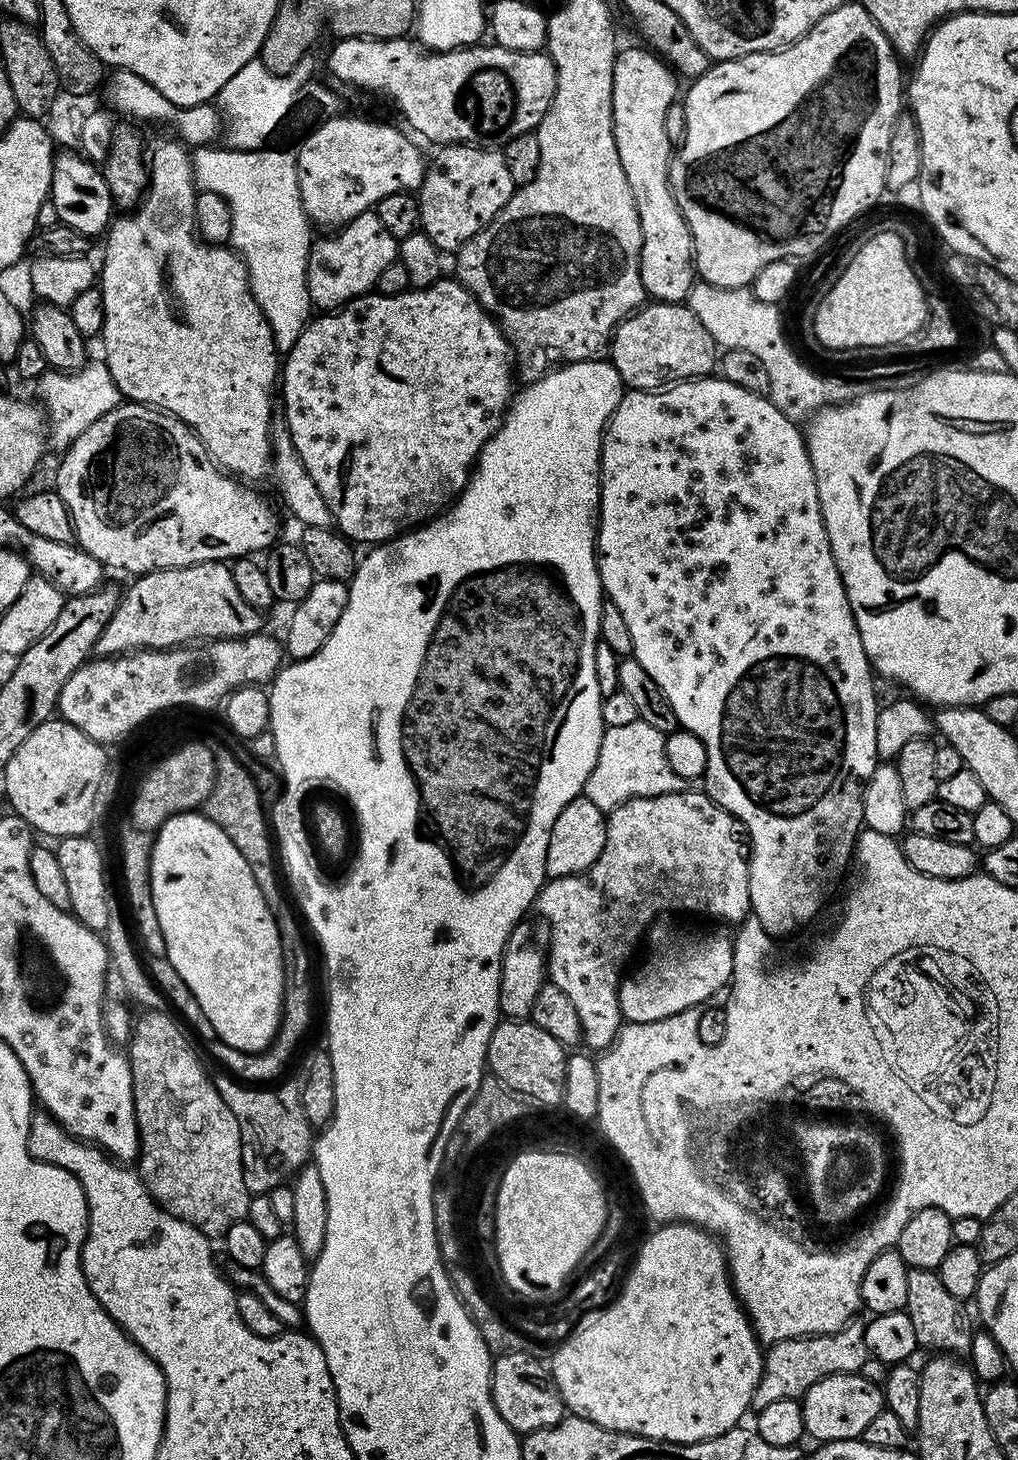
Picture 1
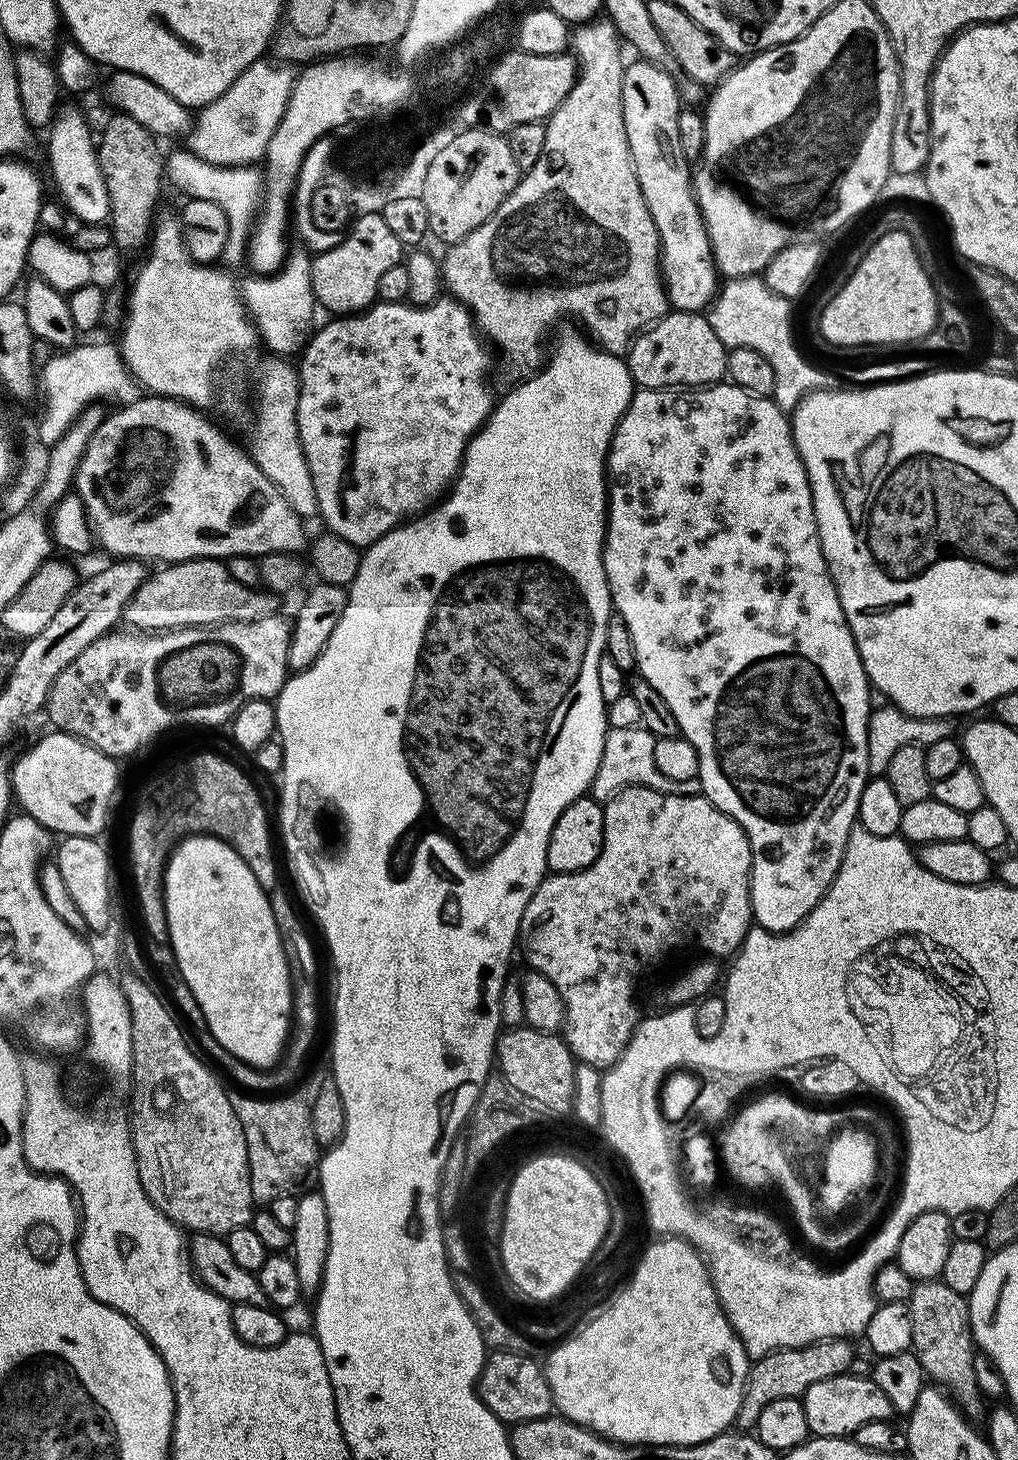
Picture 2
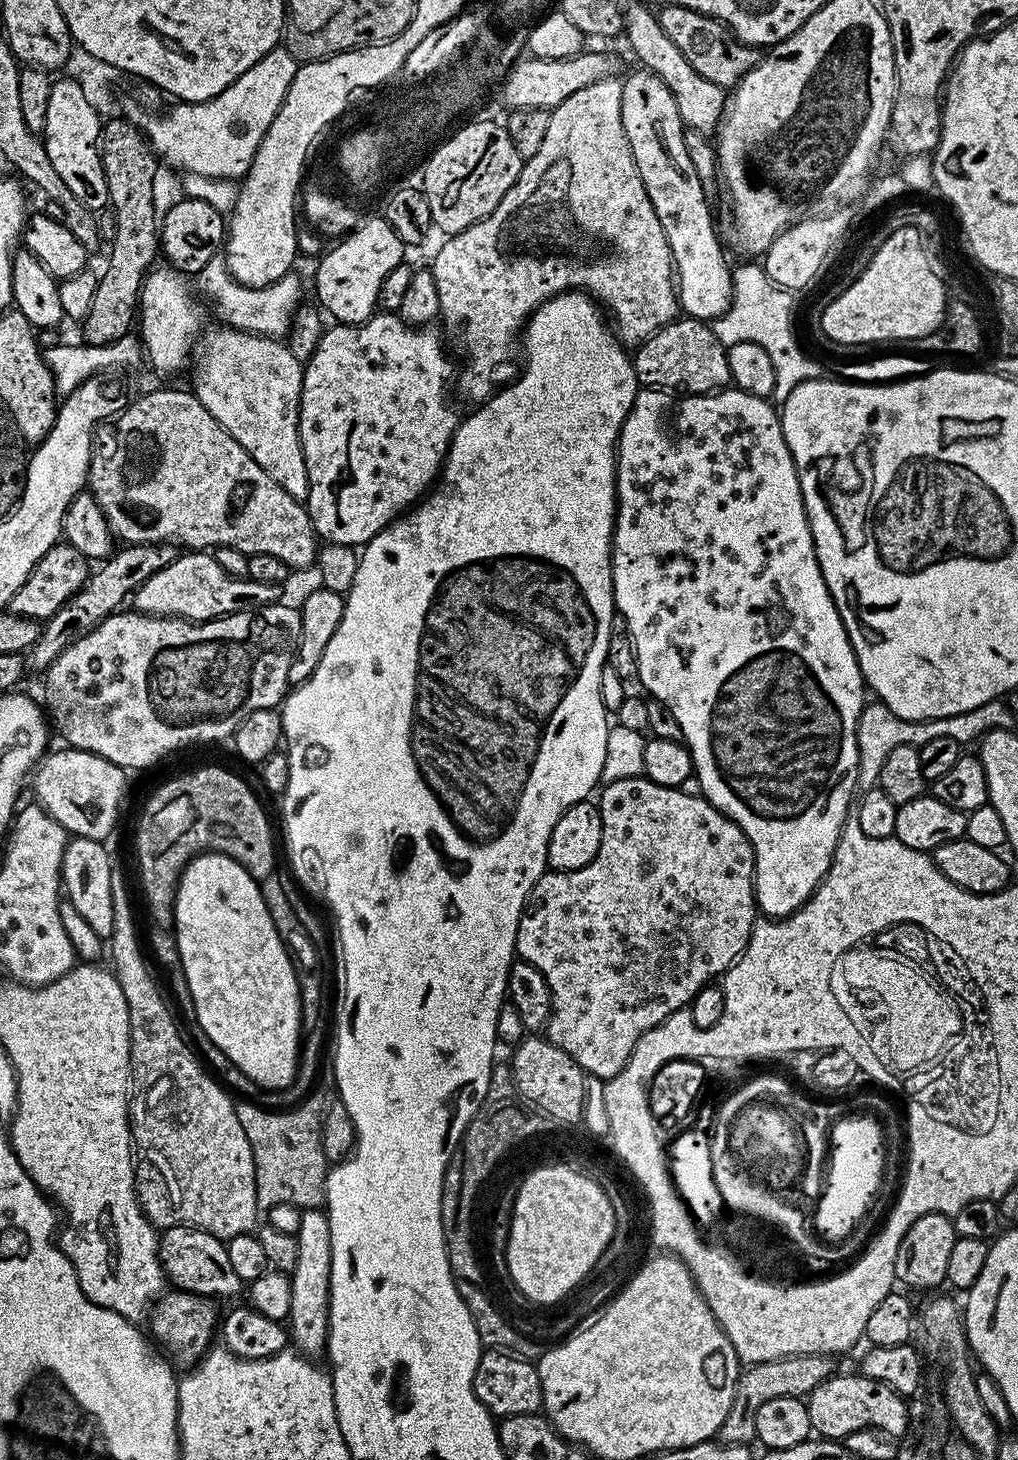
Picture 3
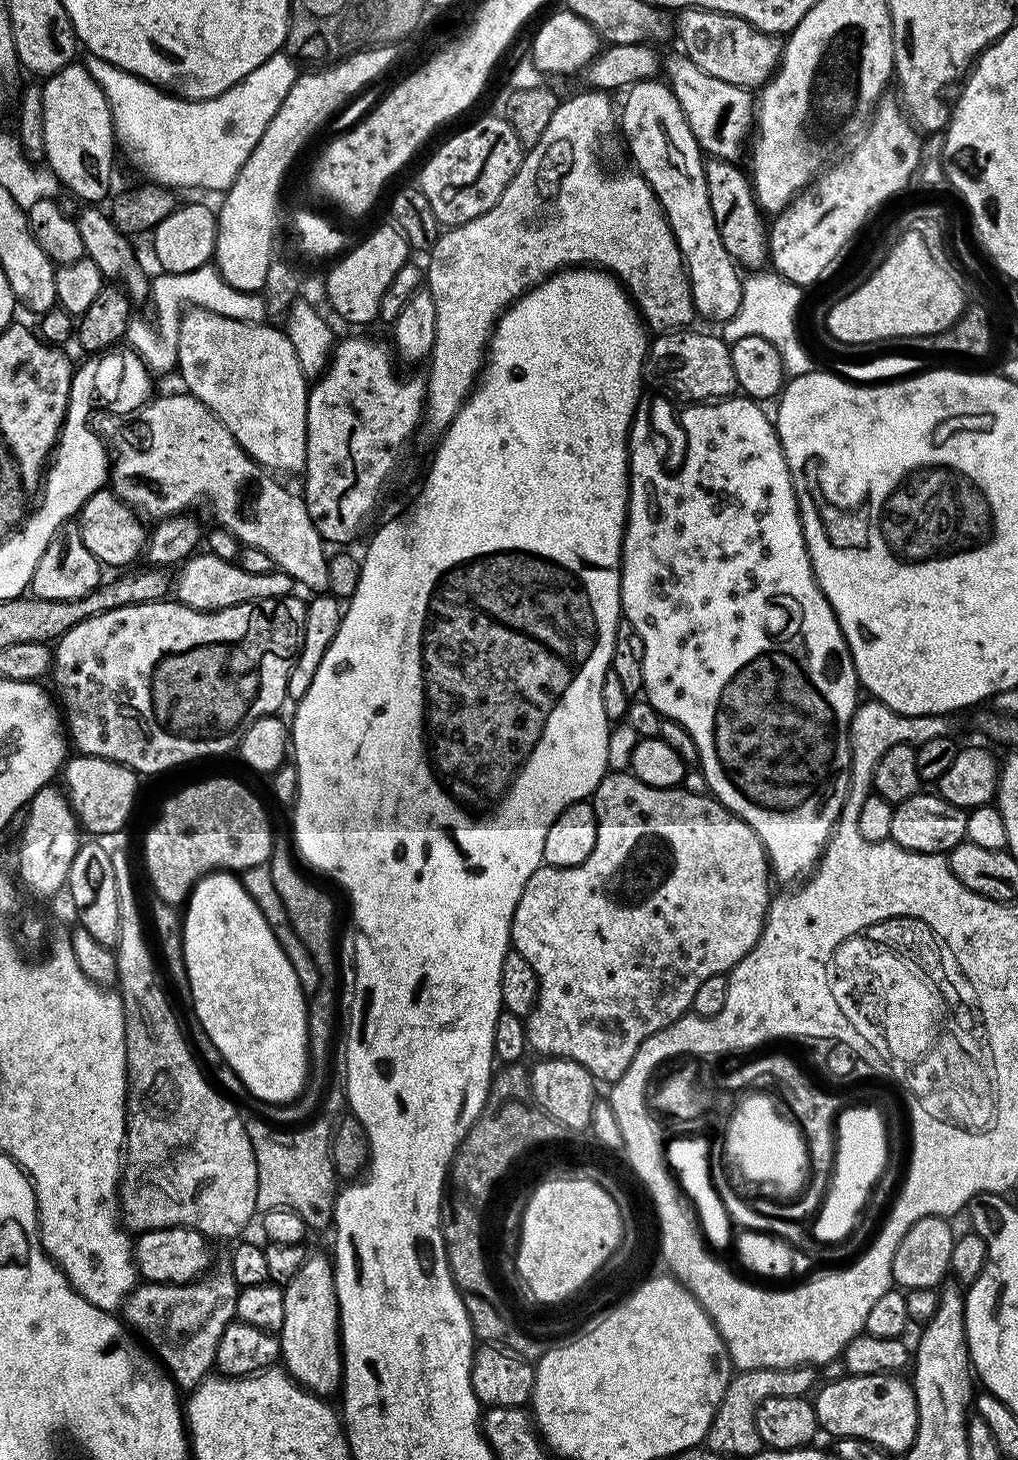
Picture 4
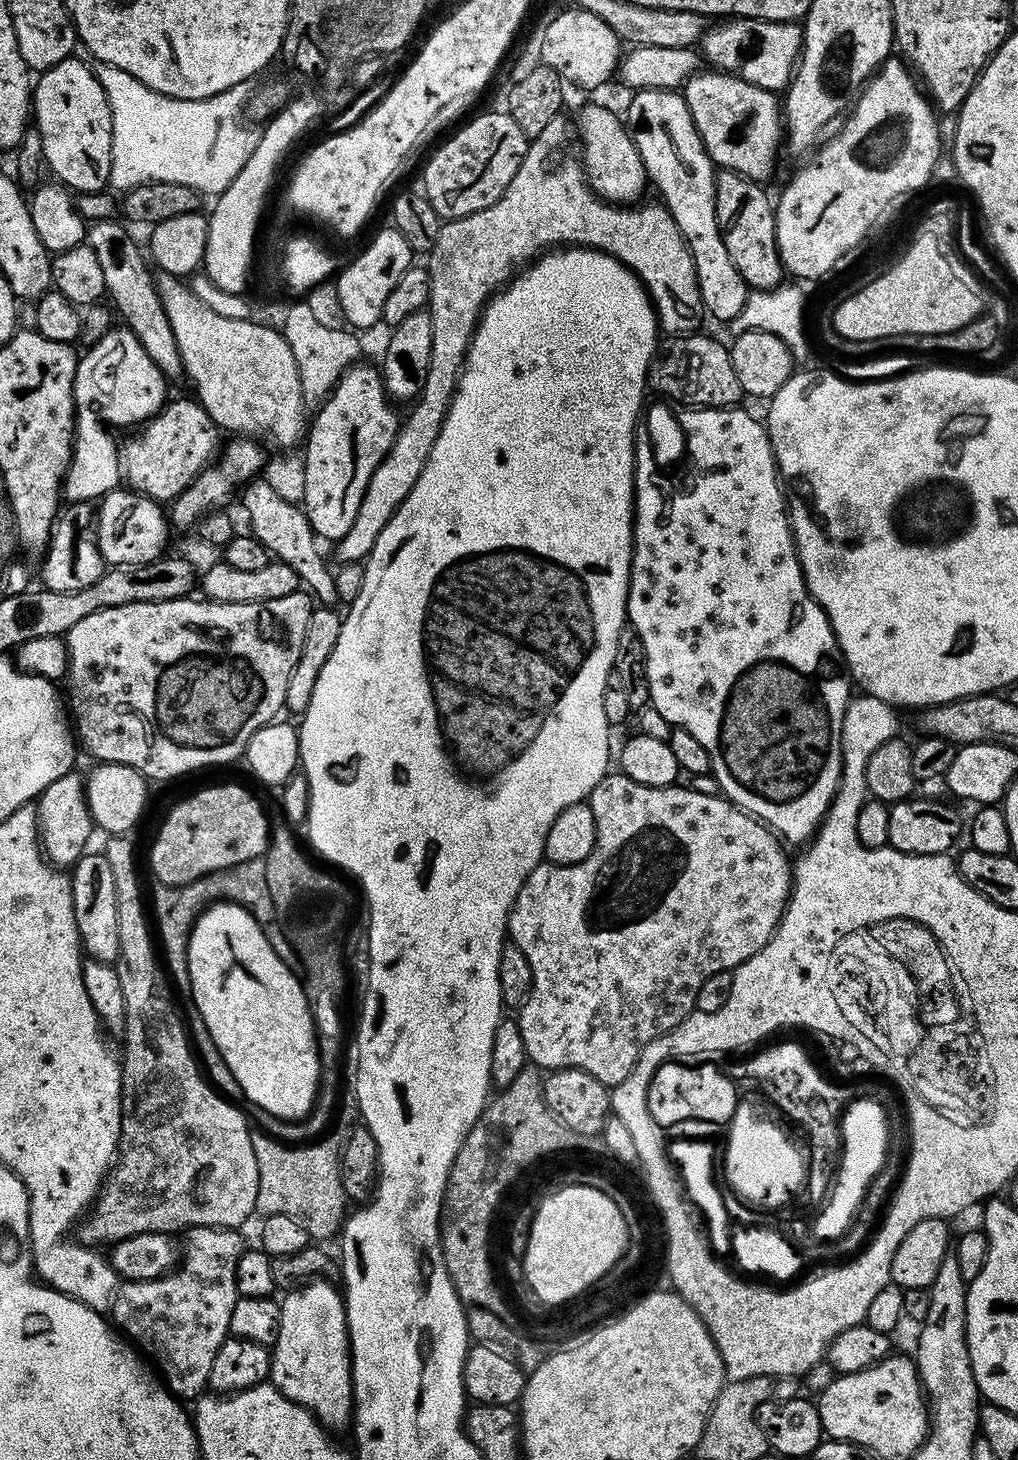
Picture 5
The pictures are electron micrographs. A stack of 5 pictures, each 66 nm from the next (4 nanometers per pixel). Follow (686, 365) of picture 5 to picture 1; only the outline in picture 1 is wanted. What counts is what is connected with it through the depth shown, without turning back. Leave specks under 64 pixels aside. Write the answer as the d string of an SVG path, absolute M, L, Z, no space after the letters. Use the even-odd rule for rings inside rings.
M663 302L653 305L653 308L645 307L639 314L629 316L610 341L610 363L616 367L625 385L632 390L660 390L677 382L711 377L718 368L718 345L710 338L710 330L698 322L691 307Z

